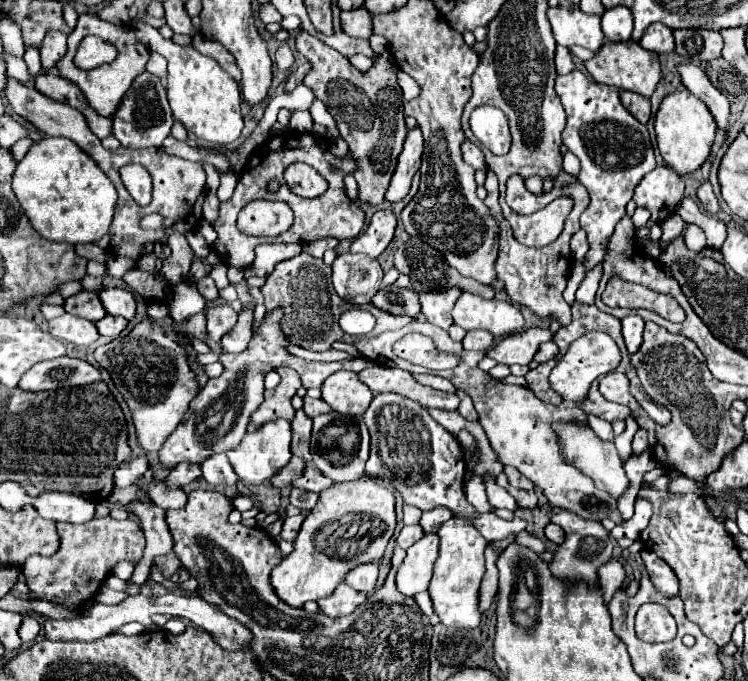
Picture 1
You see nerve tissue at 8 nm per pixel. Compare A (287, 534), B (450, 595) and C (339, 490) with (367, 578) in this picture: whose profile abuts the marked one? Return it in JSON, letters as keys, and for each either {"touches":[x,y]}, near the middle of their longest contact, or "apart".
{"A":"apart","B":"apart","C":{"touches":[357,565]}}

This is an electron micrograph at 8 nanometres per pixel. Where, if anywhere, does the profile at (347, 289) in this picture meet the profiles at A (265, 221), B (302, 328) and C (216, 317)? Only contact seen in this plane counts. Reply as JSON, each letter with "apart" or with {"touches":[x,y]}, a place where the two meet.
{"A":"apart","B":{"touches":[336,290]},"C":"apart"}

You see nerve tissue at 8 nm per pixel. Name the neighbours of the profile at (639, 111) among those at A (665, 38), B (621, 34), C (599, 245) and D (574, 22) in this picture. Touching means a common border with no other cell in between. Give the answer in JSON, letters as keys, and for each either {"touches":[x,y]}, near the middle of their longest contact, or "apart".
{"A":"apart","B":"apart","C":{"touches":[628,110]},"D":"apart"}

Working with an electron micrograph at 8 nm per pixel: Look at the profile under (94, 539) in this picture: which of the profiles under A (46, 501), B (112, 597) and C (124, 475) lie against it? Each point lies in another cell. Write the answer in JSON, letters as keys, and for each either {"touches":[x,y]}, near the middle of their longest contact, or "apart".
{"A":{"touches":[75,523]},"B":{"touches":[97,591]},"C":"apart"}

